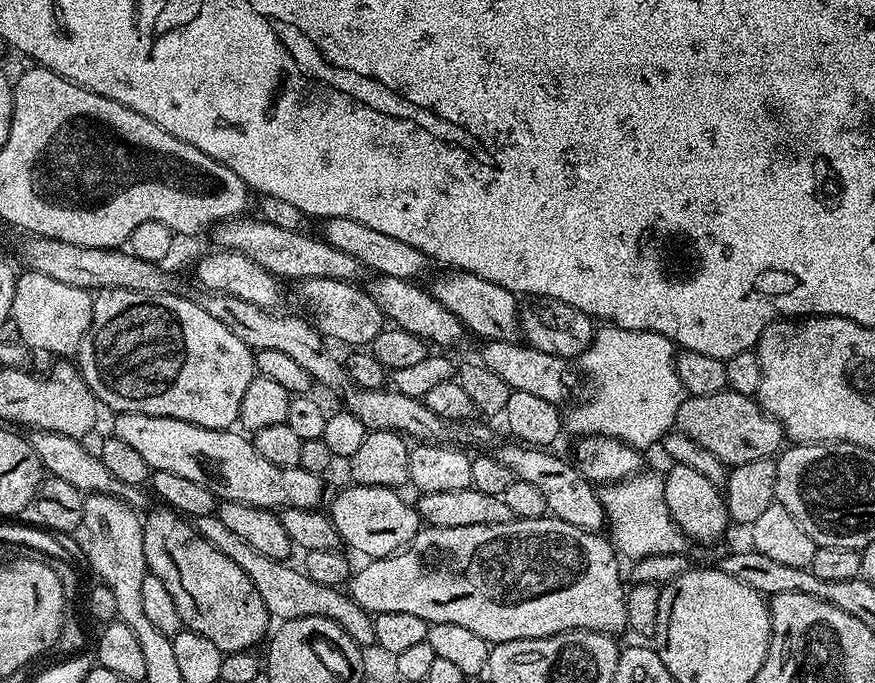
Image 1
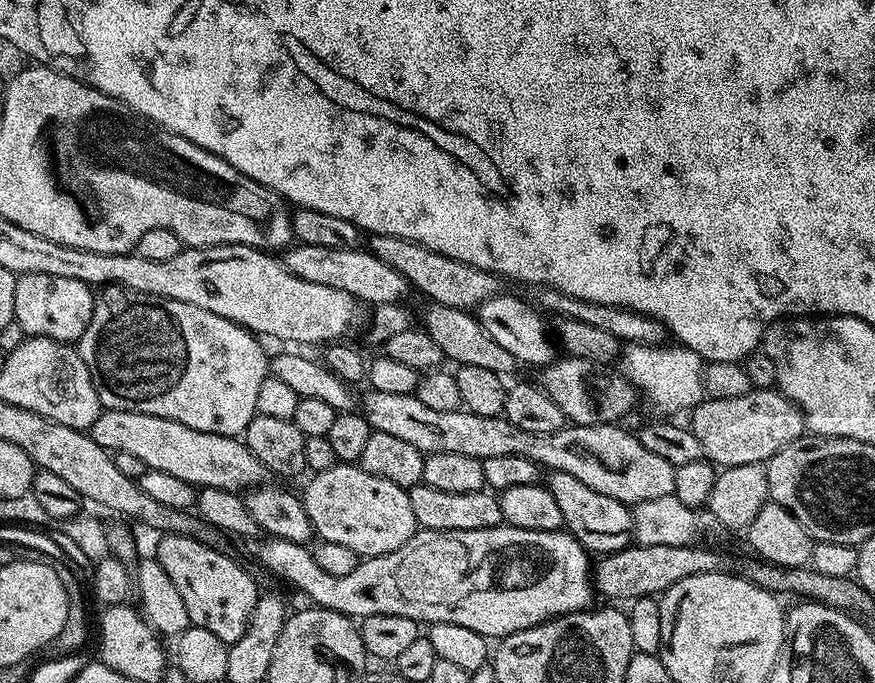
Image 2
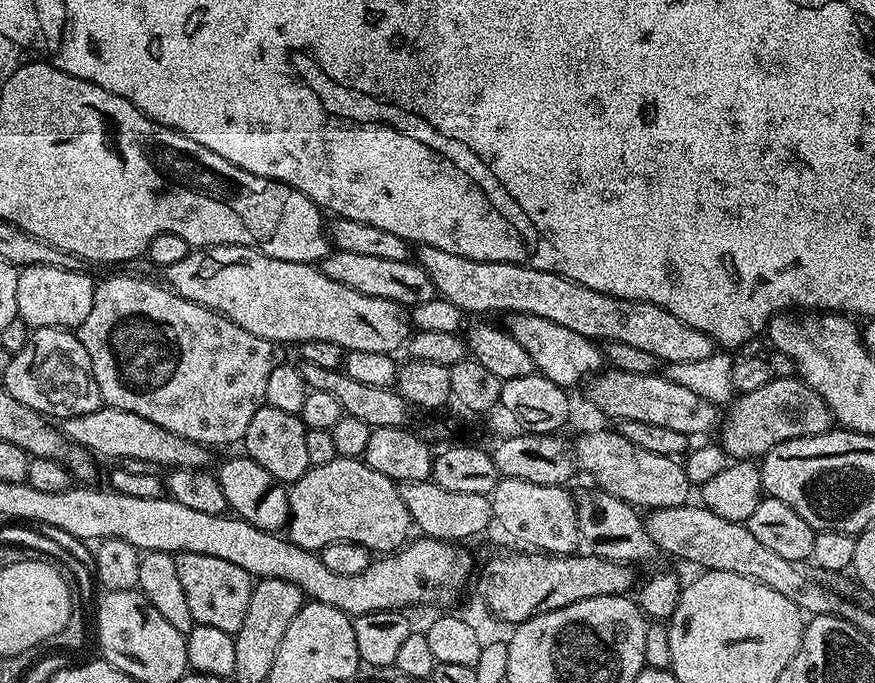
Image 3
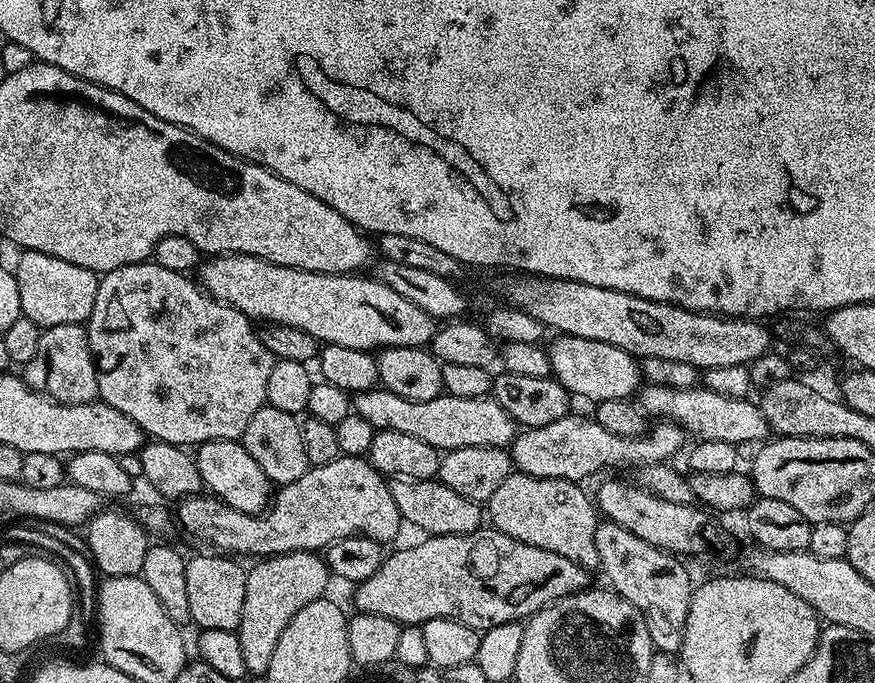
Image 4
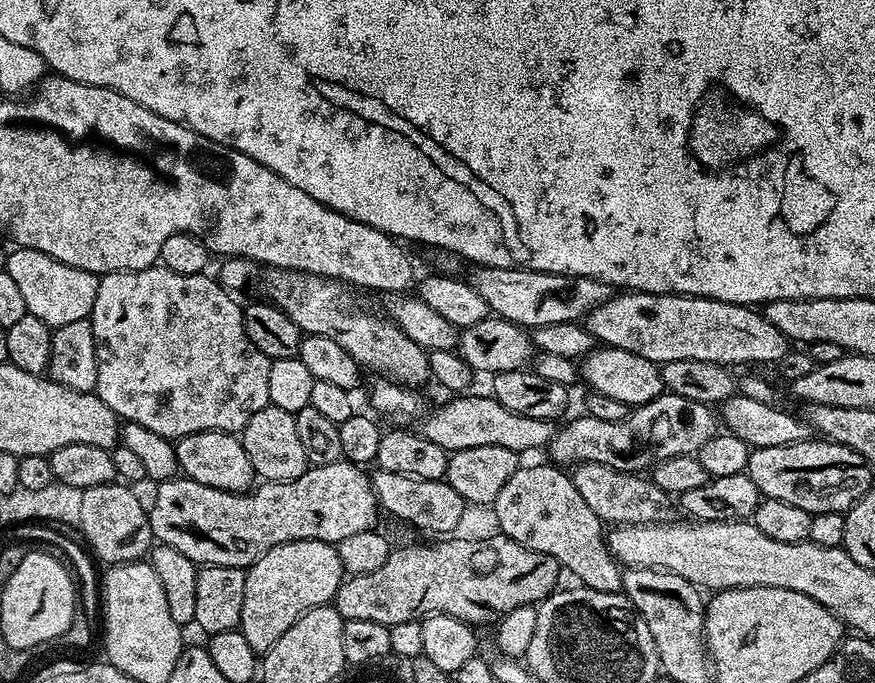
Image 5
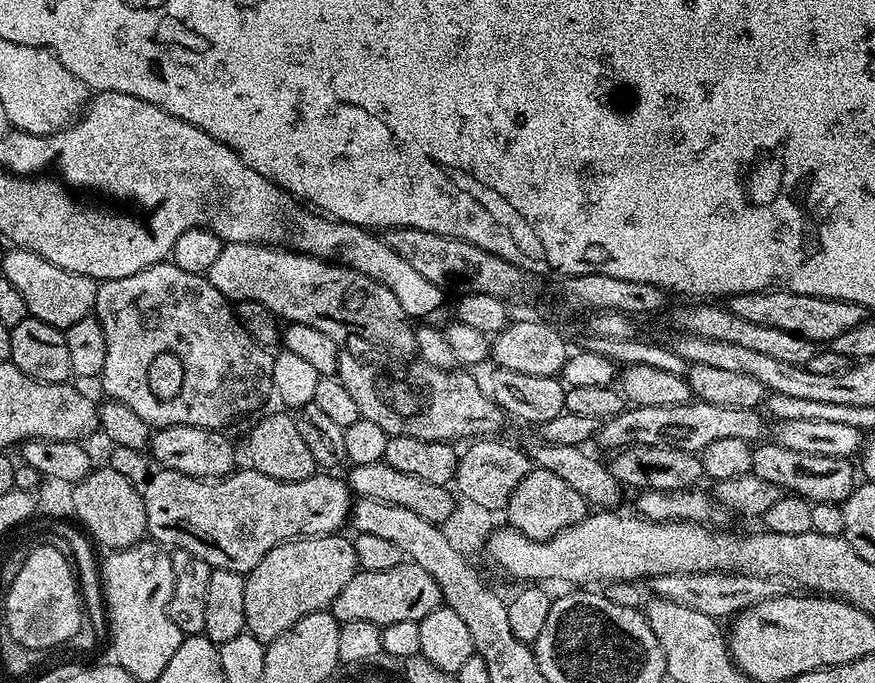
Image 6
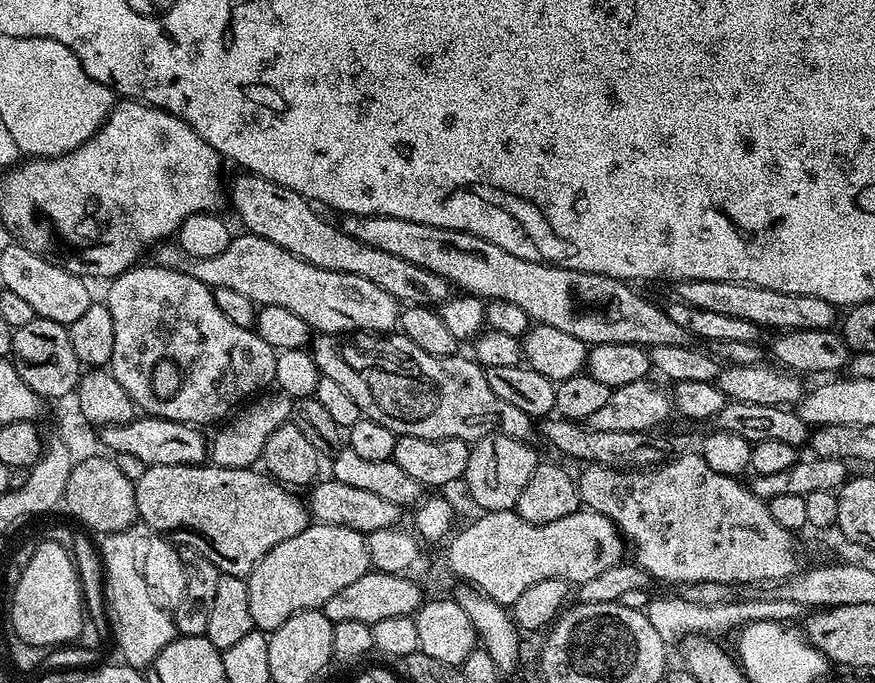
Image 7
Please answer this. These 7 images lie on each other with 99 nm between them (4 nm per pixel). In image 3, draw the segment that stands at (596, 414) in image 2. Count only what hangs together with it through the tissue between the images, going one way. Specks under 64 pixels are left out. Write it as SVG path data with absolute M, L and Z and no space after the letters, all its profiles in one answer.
M612 368L593 375L587 388L593 406L600 408L601 414L609 416L613 422L650 422L650 426L667 426L669 430L678 430L678 434L696 438L707 432L715 433L722 420L717 405L706 402L706 398L698 398L694 390L678 386L664 374L626 374Z

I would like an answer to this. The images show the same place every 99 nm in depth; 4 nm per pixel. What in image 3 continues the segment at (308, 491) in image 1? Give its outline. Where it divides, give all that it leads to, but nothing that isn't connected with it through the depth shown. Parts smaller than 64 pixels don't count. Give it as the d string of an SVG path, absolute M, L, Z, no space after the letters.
M102 406L94 414L82 414L63 421L62 431L73 444L82 446L93 457L142 458L150 466L161 464L164 470L173 468L208 468L209 449L195 444L178 434L170 434L162 426L142 418L142 414L130 414L130 410L118 410Z

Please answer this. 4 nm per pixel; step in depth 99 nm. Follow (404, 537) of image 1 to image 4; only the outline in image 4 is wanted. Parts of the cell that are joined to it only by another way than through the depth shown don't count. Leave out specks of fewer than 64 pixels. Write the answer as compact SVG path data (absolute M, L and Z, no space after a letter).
M340 455L334 462L326 462L326 466L309 467L308 472L298 478L298 482L283 485L268 507L256 516L242 514L242 510L234 510L211 494L185 496L179 501L178 508L181 522L188 527L194 539L204 544L213 544L217 553L235 554L240 558L244 558L247 552L254 558L278 556L282 552L319 553L347 536L369 536L381 542L389 542L399 534L402 527L400 511L398 506L394 506L394 494L390 494L388 480L378 470L374 470L367 459L358 456Z

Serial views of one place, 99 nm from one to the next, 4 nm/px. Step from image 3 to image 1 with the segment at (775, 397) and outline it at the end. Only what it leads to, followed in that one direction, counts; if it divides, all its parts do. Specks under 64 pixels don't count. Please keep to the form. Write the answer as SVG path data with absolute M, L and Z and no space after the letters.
M731 390L705 396L685 395L682 406L678 406L676 428L729 466L775 457L786 440L784 427L764 411L759 400Z

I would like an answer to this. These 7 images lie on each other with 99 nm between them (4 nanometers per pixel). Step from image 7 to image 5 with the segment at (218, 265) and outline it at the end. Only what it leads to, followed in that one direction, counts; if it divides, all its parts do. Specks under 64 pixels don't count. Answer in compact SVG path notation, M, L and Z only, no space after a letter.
M230 256L218 273L220 285L233 294L240 294L243 288L256 283L265 301L281 308L297 326L301 333L309 336L325 336L334 338L346 354L358 361L361 369L368 368L377 377L394 380L397 384L421 386L432 380L432 371L428 361L428 353L418 342L406 338L400 327L387 315L375 316L368 308L363 308L356 301L357 293L349 285L329 280L326 276L310 276L306 272L295 272L289 268L269 268L261 266L254 260L241 256Z

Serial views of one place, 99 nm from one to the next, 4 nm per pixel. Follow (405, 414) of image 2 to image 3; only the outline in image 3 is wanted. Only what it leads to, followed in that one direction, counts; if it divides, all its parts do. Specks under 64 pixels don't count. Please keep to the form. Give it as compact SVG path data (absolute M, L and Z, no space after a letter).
M619 431L584 432L574 440L574 464L577 469L589 472L596 479L595 487L601 492L609 492L614 498L632 505L637 510L673 508L689 503L690 485L686 470L679 459L662 454L650 454L626 442Z

